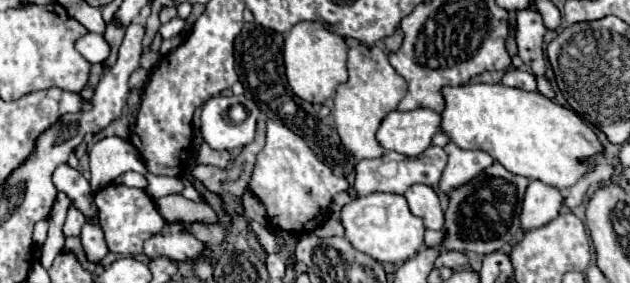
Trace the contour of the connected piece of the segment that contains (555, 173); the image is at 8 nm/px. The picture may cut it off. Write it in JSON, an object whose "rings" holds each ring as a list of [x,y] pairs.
{"rings":[[[505,85],[445,87],[445,111],[441,129],[461,149],[487,151],[497,163],[515,175],[537,179],[557,189],[567,189],[579,177],[595,169],[597,157],[605,155],[595,131],[571,109],[541,93],[529,93]]]}

